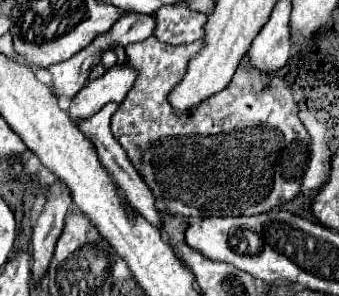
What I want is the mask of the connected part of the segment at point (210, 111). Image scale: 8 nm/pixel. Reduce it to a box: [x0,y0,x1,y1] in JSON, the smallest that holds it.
[112,37,310,221]

